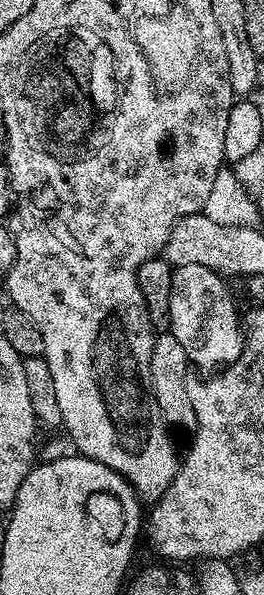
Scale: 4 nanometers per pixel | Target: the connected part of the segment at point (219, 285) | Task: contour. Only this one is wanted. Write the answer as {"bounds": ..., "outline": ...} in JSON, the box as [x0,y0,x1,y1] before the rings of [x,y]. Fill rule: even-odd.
{"bounds":[169,265,244,369],"outline":[[[181,265],[173,270],[173,293],[169,297],[170,334],[185,345],[185,353],[192,364],[199,367],[222,369],[228,363],[236,362],[243,354],[244,328],[241,326],[241,311],[235,308],[231,300],[231,291],[227,288],[228,280],[220,272],[205,265]]]}

